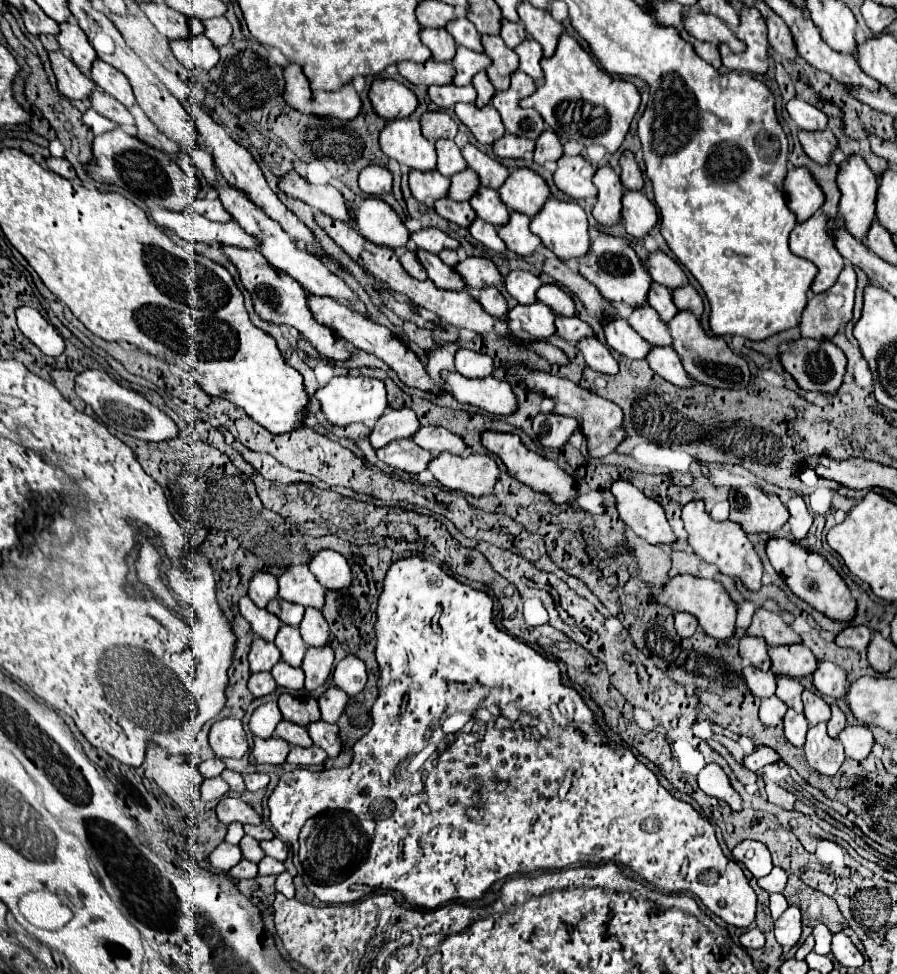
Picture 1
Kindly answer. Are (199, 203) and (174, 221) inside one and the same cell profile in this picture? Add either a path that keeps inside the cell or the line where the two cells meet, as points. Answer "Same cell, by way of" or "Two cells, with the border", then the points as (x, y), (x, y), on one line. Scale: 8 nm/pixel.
Two cells, with the border (191, 207), (200, 216), (204, 216), (204, 218), (214, 222), (226, 223), (233, 219)

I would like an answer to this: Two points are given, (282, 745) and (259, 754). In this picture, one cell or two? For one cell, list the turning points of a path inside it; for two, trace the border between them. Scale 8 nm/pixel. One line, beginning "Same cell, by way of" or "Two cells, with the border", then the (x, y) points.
Same cell, by way of (270, 749)

